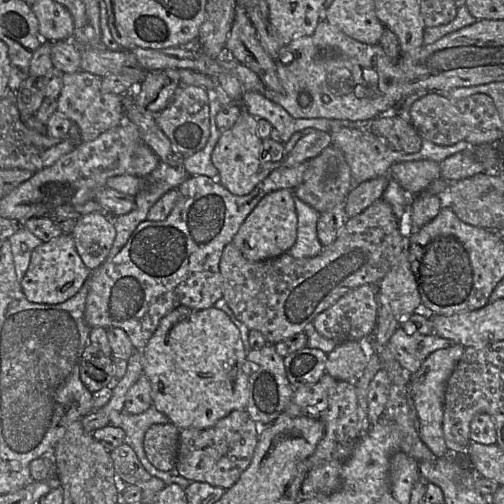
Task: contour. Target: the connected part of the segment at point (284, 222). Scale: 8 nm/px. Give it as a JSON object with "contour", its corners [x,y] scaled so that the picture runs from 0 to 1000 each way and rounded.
{"contour":[[[554,375],[514,399],[478,444],[460,478],[492,516],[518,518],[546,512],[569,502],[583,486],[589,474],[589,442],[581,379]]]}

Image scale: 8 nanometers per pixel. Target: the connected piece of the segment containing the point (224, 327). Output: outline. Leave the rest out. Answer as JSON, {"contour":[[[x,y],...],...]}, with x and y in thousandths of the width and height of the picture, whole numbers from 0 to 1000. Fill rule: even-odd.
{"contour":[[[355,607],[325,627],[282,694],[284,740],[300,762],[302,804],[355,851],[423,847],[464,813],[484,813],[494,788],[494,746],[484,736],[490,698],[474,653],[450,623],[423,609],[383,615]]]}

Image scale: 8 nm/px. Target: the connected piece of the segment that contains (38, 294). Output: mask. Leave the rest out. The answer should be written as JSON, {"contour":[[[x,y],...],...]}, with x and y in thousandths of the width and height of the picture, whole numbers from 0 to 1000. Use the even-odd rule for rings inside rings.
{"contour":[[[123,464],[63,498],[50,548],[40,560],[56,597],[119,603],[145,589],[179,552],[183,538],[165,522],[141,464]]]}

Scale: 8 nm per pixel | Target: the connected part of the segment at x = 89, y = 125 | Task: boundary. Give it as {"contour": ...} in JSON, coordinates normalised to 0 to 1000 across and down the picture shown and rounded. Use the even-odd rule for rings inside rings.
{"contour":[[[171,141],[125,145],[123,149],[123,173],[111,196],[111,220],[153,246],[159,260],[159,282],[185,280],[204,262],[236,250],[242,242],[240,188],[204,181],[200,155]]]}

